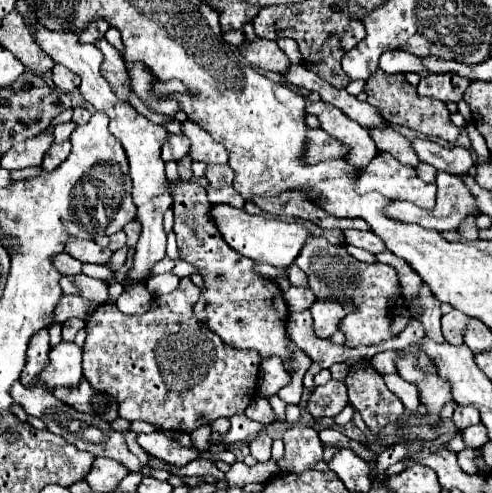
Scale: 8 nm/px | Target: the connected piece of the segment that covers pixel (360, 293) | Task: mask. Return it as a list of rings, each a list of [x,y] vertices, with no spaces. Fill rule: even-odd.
[[[323,237],[311,239],[311,243],[307,243],[307,247],[303,247],[303,251],[299,253],[299,259],[295,259],[295,265],[305,271],[305,275],[309,277],[309,287],[319,301],[335,301],[355,307],[339,321],[339,329],[345,333],[347,347],[379,345],[381,341],[397,337],[397,333],[391,331],[391,321],[397,307],[401,283],[397,271],[391,265],[357,261],[345,251],[343,245],[331,245]]]

